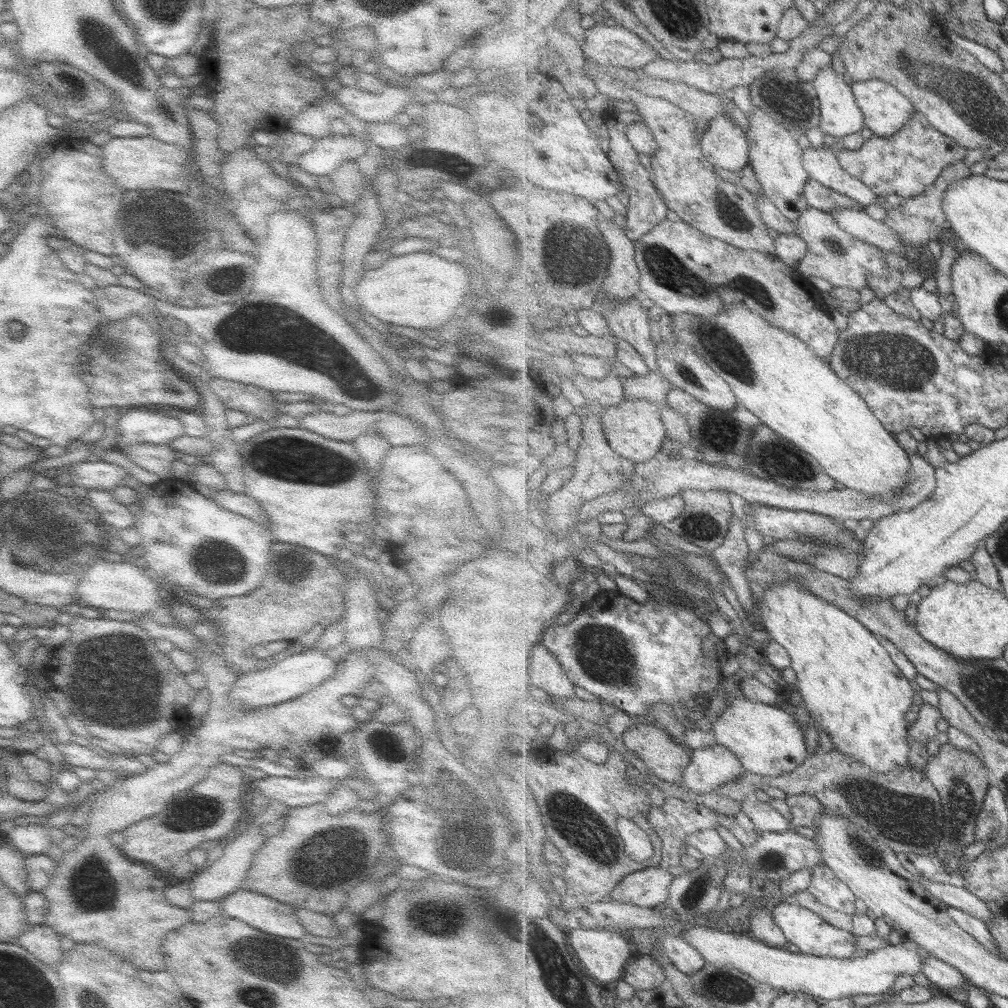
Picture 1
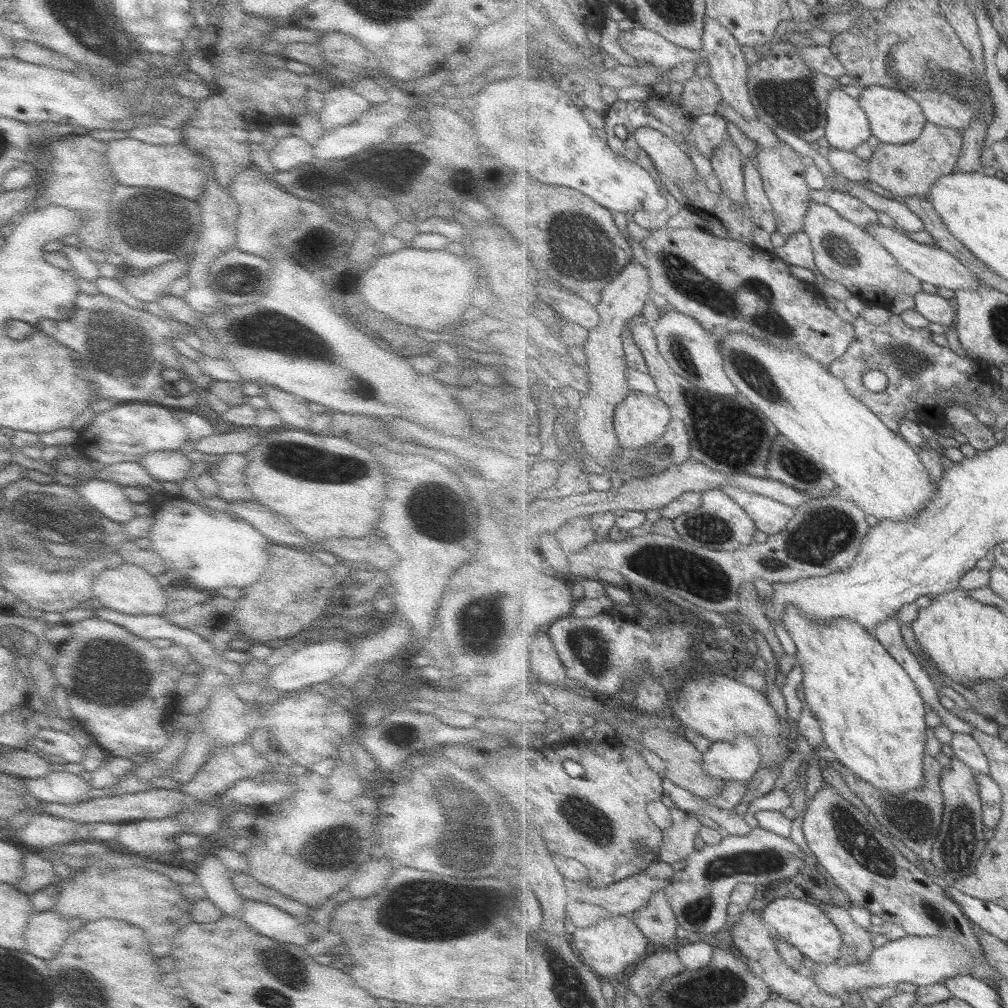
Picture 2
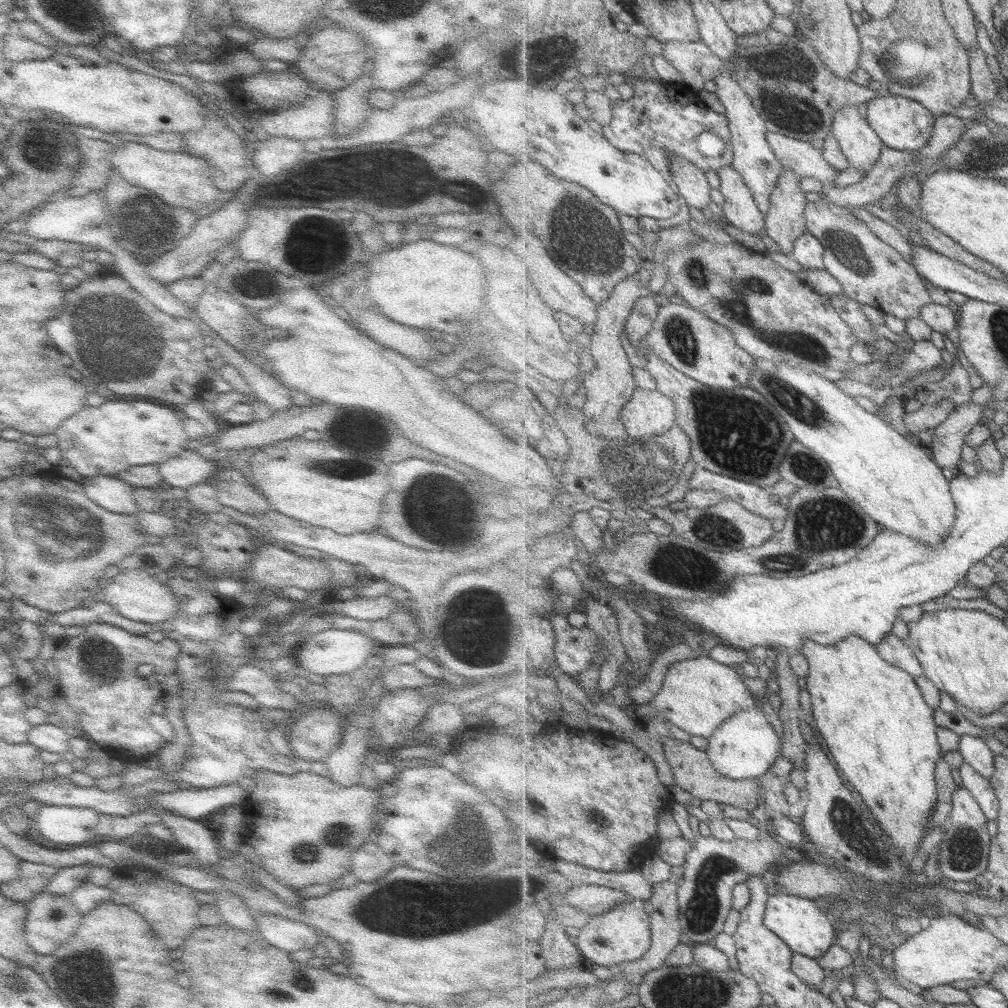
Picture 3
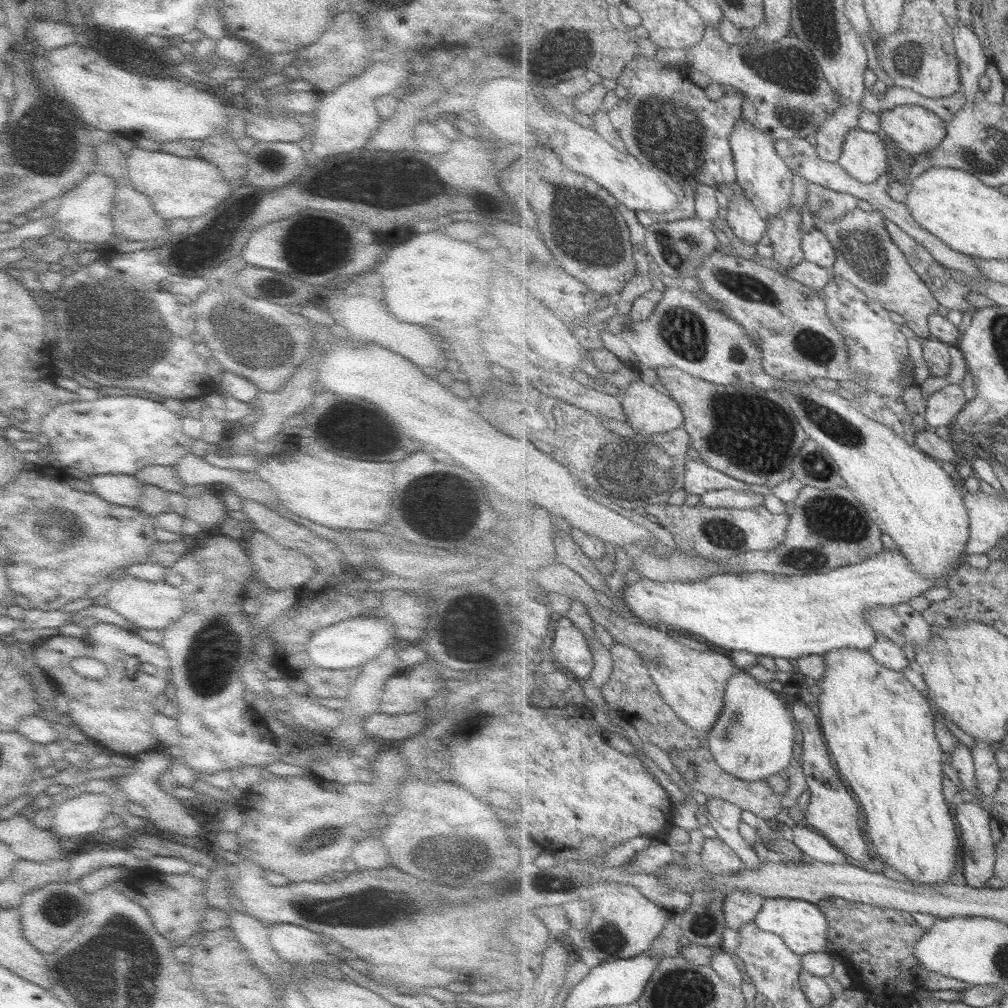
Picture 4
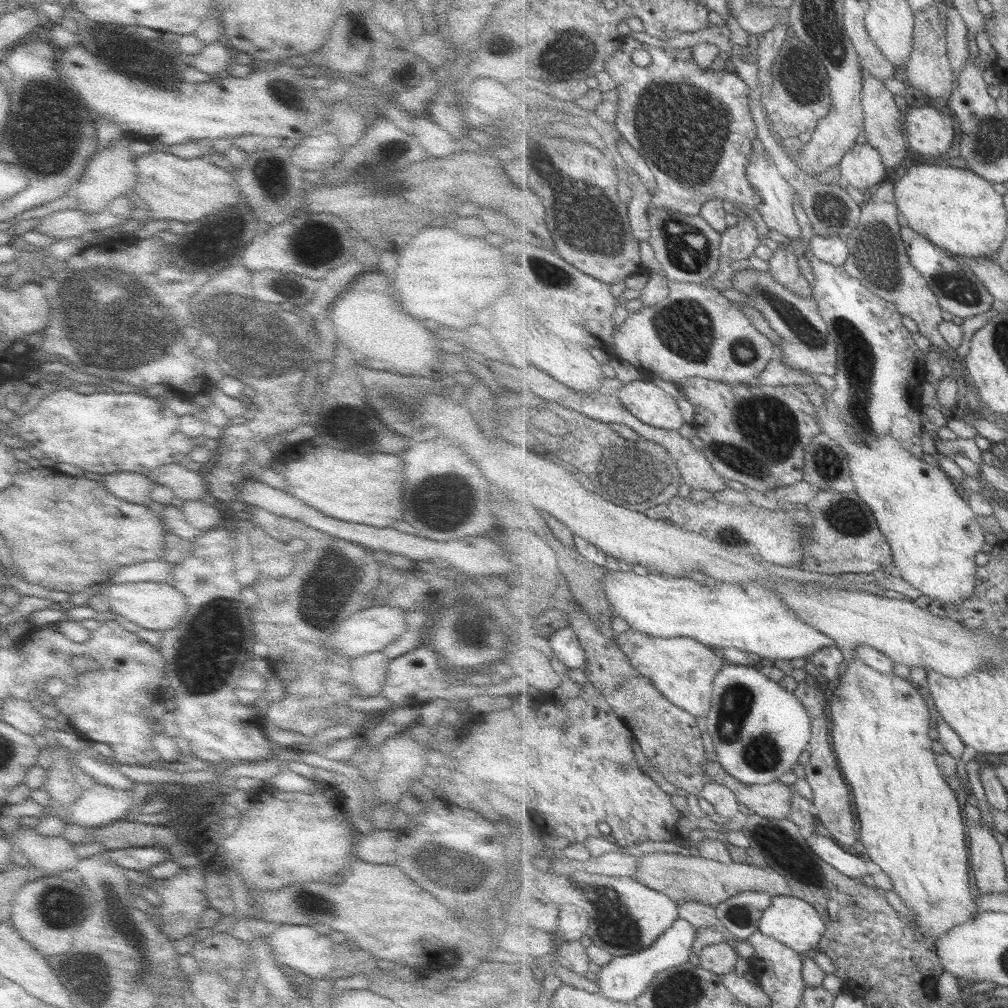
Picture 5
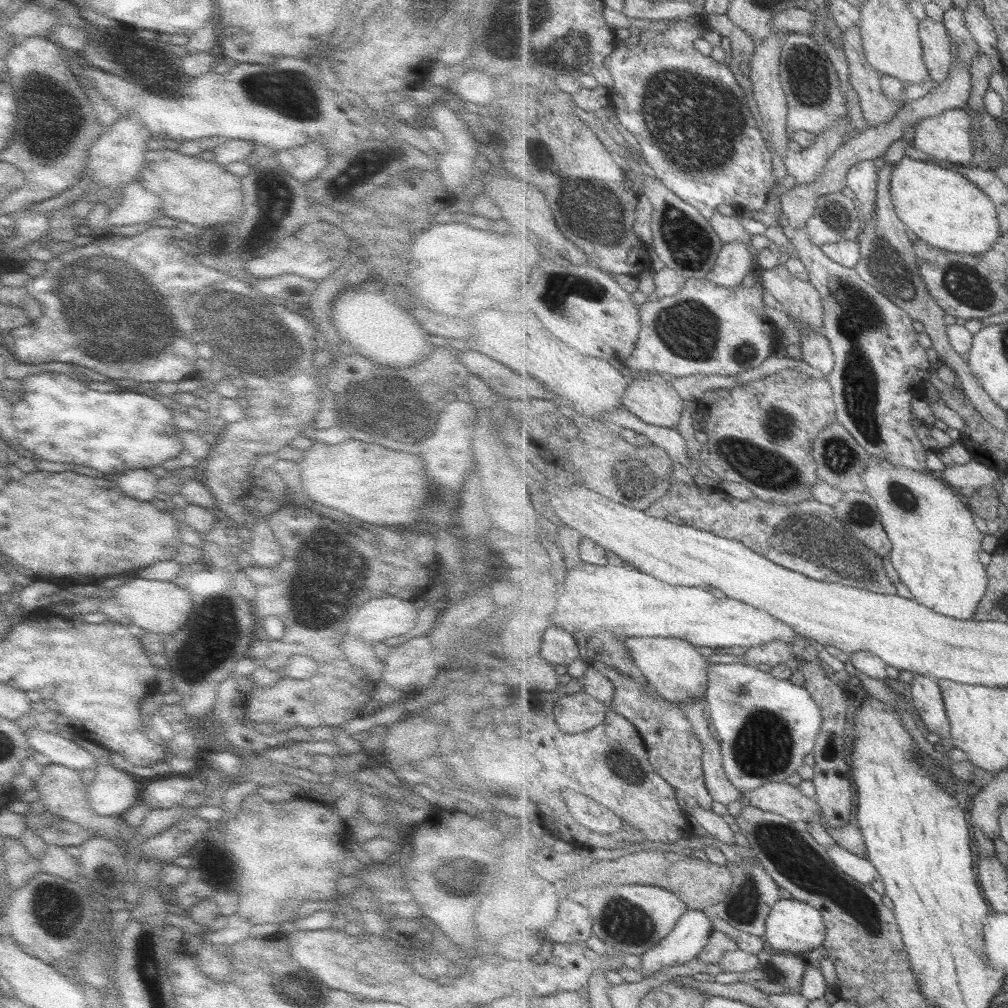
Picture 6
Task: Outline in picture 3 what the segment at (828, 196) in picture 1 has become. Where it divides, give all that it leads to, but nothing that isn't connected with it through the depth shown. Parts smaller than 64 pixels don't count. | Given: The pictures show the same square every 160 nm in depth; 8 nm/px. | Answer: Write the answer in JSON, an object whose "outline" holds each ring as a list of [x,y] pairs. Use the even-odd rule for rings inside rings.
{"outline":[[[865,207],[861,208],[847,208],[850,211],[854,212],[854,215],[857,215],[857,218],[860,218],[864,223],[872,229],[872,232],[876,234],[880,240],[883,240],[886,244],[892,245],[899,253],[901,253],[905,260],[908,260],[910,263],[913,260],[913,244],[891,224],[873,216],[869,210],[866,210]]]}

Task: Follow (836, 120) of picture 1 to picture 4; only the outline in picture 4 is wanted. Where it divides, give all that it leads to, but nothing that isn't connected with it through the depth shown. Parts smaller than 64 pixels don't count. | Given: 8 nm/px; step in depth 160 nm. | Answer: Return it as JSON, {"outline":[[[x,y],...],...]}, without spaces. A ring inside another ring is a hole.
{"outline":[[[855,129],[845,139],[844,152],[841,154],[838,164],[857,181],[871,184],[880,179],[882,175],[890,172],[888,156],[888,142],[880,134],[871,134]]]}

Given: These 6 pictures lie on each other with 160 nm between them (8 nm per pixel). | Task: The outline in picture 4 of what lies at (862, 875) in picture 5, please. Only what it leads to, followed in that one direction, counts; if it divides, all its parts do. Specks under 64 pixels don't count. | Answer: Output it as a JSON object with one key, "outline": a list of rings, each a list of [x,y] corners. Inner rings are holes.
{"outline":[[[795,825],[792,828],[791,841],[798,844],[804,861],[820,861],[831,865],[847,863],[847,856],[843,856],[843,852],[837,850],[829,839],[803,825]]]}

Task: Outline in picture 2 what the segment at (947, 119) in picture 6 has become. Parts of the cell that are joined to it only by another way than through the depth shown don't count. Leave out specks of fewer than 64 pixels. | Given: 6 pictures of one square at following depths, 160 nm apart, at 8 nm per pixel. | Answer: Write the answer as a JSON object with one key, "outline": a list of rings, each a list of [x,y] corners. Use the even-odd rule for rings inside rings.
{"outline":[[[871,86],[861,88],[860,106],[868,114],[868,120],[872,126],[872,136],[875,136],[882,144],[903,145],[915,143],[927,126],[928,118],[925,117],[921,106],[907,93],[897,89],[883,86]]]}

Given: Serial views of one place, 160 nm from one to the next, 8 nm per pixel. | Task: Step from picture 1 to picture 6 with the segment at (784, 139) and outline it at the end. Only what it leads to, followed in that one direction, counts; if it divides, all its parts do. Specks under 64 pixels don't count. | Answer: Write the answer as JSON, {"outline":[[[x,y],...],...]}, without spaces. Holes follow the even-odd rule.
{"outline":[[[784,264],[763,270],[759,282],[778,302],[787,316],[799,320],[810,330],[824,332],[824,301],[821,293],[807,280],[793,276]]]}

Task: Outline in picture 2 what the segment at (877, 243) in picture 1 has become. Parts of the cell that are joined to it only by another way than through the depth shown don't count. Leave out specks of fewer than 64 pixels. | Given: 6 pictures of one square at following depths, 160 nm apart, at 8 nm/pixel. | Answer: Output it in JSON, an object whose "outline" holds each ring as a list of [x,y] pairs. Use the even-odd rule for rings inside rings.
{"outline":[[[871,225],[869,229],[865,229],[869,236],[873,236],[883,248],[887,249],[896,259],[899,264],[921,280],[939,288],[948,288],[952,291],[957,290],[976,290],[982,286],[982,280],[970,268],[967,268],[957,257],[949,254],[946,250],[937,246],[929,246],[929,244],[919,244],[911,238],[907,238],[905,234],[899,234],[894,228],[886,228],[885,226]]]}

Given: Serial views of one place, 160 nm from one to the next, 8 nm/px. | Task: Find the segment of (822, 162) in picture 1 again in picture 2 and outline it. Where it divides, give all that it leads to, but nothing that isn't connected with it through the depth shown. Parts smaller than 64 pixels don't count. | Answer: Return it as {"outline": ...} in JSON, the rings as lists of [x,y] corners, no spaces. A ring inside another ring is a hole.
{"outline":[[[833,174],[833,177],[827,176],[827,180],[831,185],[845,185],[844,189],[847,193],[850,192],[853,196],[865,201],[865,204],[868,204],[871,208],[884,212],[903,230],[912,233],[926,230],[924,222],[905,203],[880,196],[873,190],[863,187],[862,183],[857,185],[857,183],[849,182],[849,180],[837,176],[837,174]]]}

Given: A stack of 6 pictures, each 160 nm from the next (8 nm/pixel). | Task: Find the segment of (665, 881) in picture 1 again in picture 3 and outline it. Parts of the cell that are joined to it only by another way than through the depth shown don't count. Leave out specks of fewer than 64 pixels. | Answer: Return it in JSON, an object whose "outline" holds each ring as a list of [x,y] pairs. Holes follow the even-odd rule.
{"outline":[[[575,884],[565,894],[565,902],[579,910],[584,910],[591,917],[597,916],[623,901],[631,901],[631,898],[626,895],[626,892],[608,886]]]}

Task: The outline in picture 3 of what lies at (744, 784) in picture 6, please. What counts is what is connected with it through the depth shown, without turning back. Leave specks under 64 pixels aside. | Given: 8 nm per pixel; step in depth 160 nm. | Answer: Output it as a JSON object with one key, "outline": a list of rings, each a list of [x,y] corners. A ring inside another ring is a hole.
{"outline":[[[756,699],[755,707],[749,707],[748,711],[741,711],[741,714],[727,720],[719,731],[715,731],[711,738],[708,738],[706,752],[710,756],[712,765],[723,776],[733,780],[757,779],[762,777],[777,762],[782,753],[782,740],[777,730],[771,726],[763,710],[759,708],[759,701]]]}

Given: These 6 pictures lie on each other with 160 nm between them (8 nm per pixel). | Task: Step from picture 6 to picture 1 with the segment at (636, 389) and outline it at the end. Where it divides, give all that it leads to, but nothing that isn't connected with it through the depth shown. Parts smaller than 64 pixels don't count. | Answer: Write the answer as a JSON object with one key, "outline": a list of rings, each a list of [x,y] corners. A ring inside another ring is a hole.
{"outline":[[[624,398],[619,404],[606,409],[601,422],[612,447],[635,464],[646,463],[657,457],[664,446],[667,429],[662,419],[660,405],[656,403]]]}

